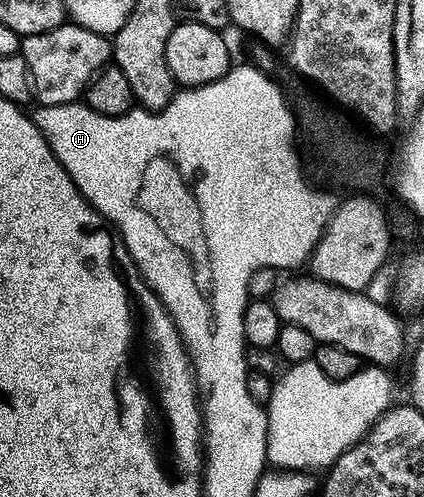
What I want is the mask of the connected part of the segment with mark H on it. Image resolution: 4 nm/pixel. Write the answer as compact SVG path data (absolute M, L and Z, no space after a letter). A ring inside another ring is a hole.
M240 64L237 66L229 67L228 73L224 75L220 80L215 80L209 84L203 84L197 88L184 88L183 90L177 91L172 101L169 102L168 107L162 109L160 112L150 112L145 110L133 110L127 112L125 116L103 116L98 114L95 110L88 107L83 102L73 102L71 104L45 104L37 107L37 112L31 113L32 121L38 126L38 130L46 138L46 142L50 146L50 150L58 158L58 162L62 162L62 166L66 170L66 174L70 174L70 178L78 186L78 190L88 199L89 204L108 221L109 225L119 235L131 245L135 244L138 246L138 250L142 256L136 260L136 269L139 270L141 276L144 277L145 282L148 283L148 287L152 289L154 295L160 298L160 301L164 304L165 308L168 309L169 314L172 316L172 321L176 324L176 331L180 334L180 339L183 340L185 349L188 354L190 361L191 371L196 377L196 386L199 395L202 397L202 448L206 453L206 463L203 465L202 472L257 472L260 476L263 476L266 471L266 465L268 464L268 455L266 454L266 430L268 429L268 413L265 405L254 402L254 399L250 398L250 394L247 393L247 376L250 369L250 363L246 357L244 357L244 348L246 349L246 341L244 339L244 322L242 319L242 309L250 303L250 295L248 296L248 276L255 274L259 268L296 268L300 263L307 261L311 257L312 251L315 250L316 244L320 241L320 237L324 234L324 228L328 224L328 219L331 218L328 215L328 200L322 200L316 197L315 200L310 202L310 206L306 206L307 192L304 189L304 184L301 184L300 177L296 172L296 165L293 163L293 156L289 149L289 141L292 137L297 135L296 123L293 120L293 109L290 107L289 101L284 101L284 96L280 93L280 88L267 76L264 72L259 72L256 68L251 68L248 64Z

